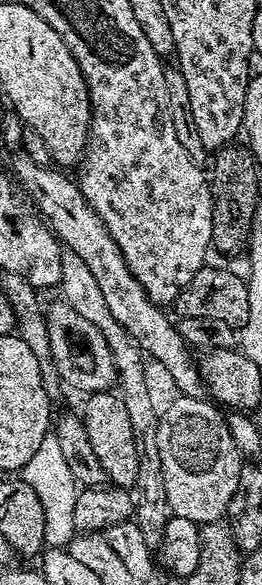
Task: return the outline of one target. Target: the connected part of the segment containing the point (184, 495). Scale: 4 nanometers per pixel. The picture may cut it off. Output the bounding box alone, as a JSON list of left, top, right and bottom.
[156,396,245,524]

